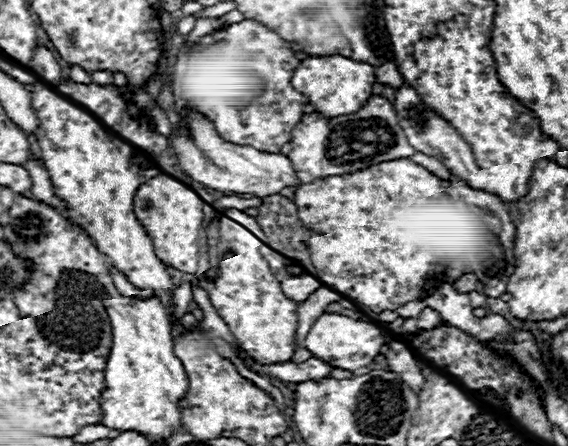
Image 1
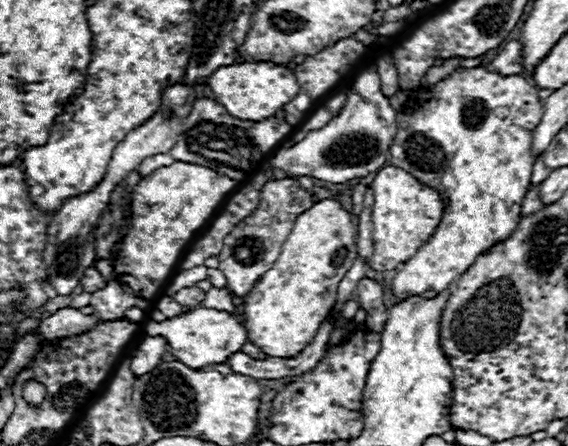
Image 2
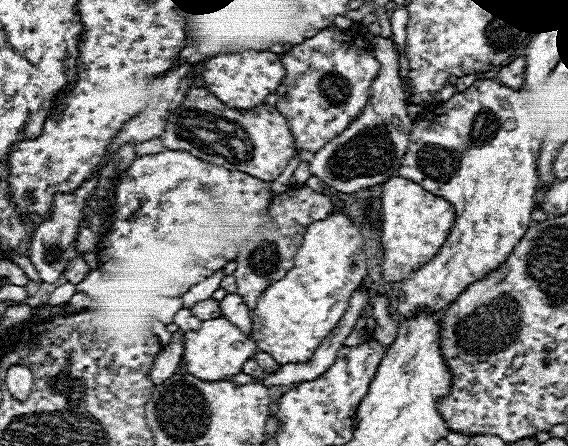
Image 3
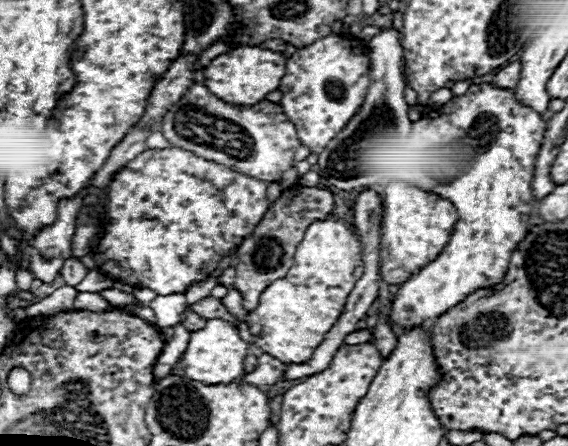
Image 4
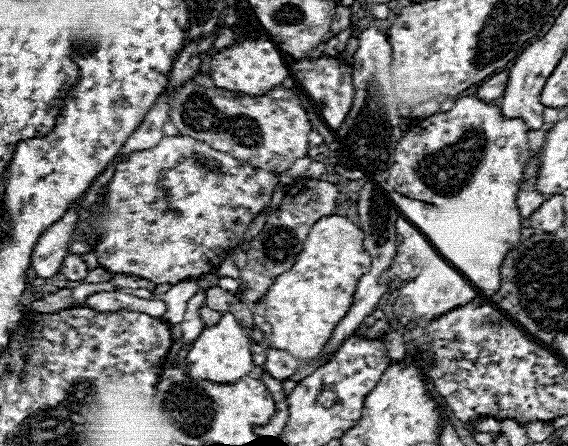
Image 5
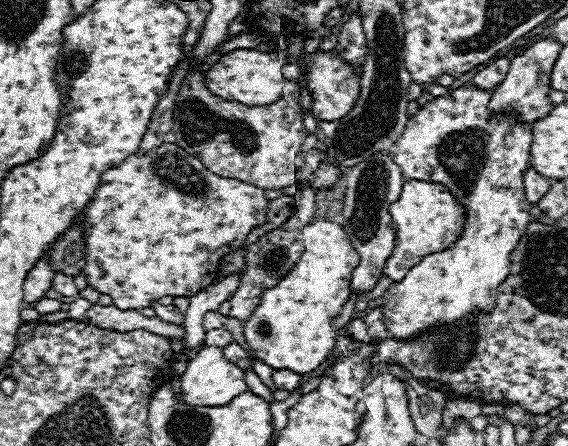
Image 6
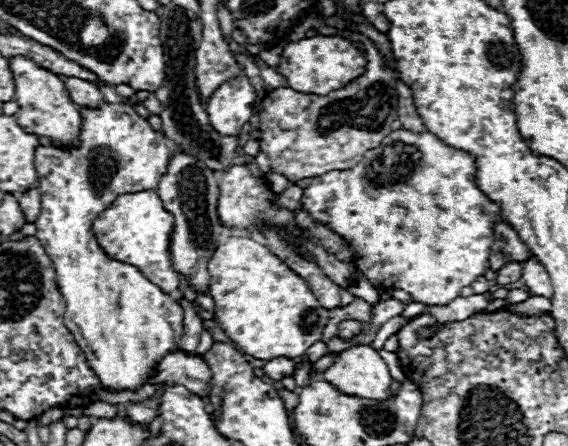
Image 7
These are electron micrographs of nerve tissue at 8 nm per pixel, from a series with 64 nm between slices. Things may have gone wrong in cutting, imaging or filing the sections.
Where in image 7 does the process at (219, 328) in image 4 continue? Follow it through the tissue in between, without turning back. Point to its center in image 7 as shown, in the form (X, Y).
(359, 372)

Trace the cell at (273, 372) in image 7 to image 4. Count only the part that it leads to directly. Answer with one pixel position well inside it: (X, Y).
(269, 372)

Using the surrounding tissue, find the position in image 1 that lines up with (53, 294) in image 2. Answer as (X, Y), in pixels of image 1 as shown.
(507, 298)

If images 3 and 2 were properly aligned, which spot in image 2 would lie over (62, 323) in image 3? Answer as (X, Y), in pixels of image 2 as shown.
(76, 335)

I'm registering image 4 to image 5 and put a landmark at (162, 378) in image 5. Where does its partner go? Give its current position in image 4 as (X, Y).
(157, 382)

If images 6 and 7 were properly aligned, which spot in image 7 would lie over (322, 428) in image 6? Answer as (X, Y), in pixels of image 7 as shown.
(247, 417)

